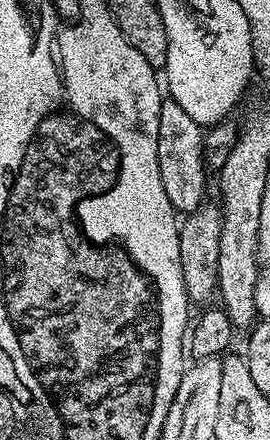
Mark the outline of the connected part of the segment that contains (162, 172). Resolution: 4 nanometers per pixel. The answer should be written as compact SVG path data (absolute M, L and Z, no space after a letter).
M162 99L159 110L159 178L163 178L163 190L178 213L188 214L202 207L205 200L205 137L203 128L186 114L177 101Z

